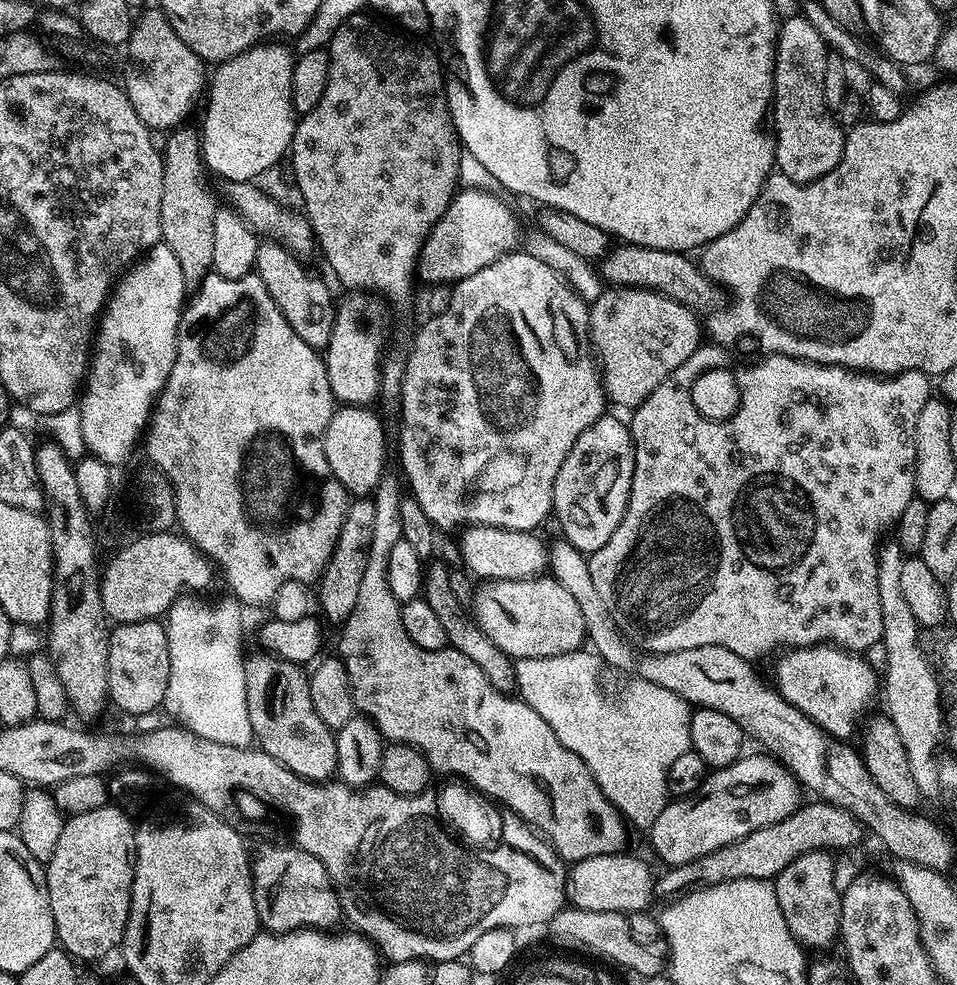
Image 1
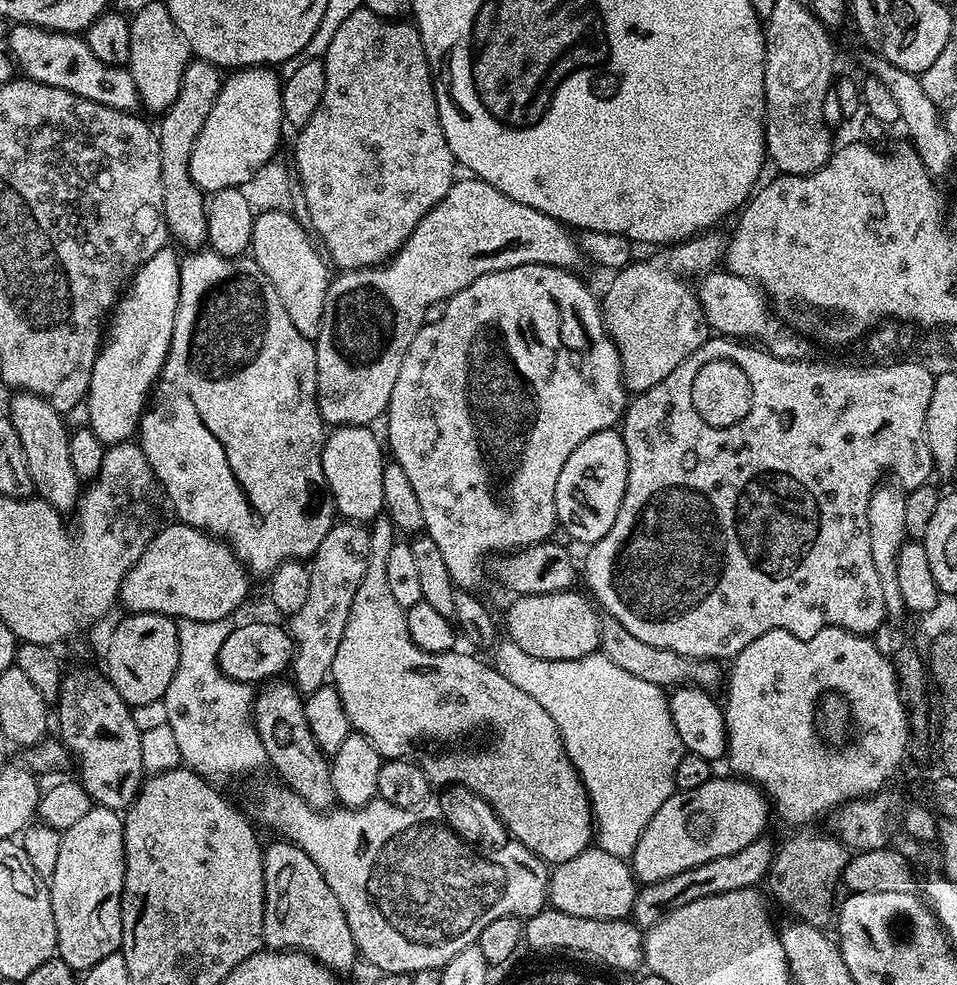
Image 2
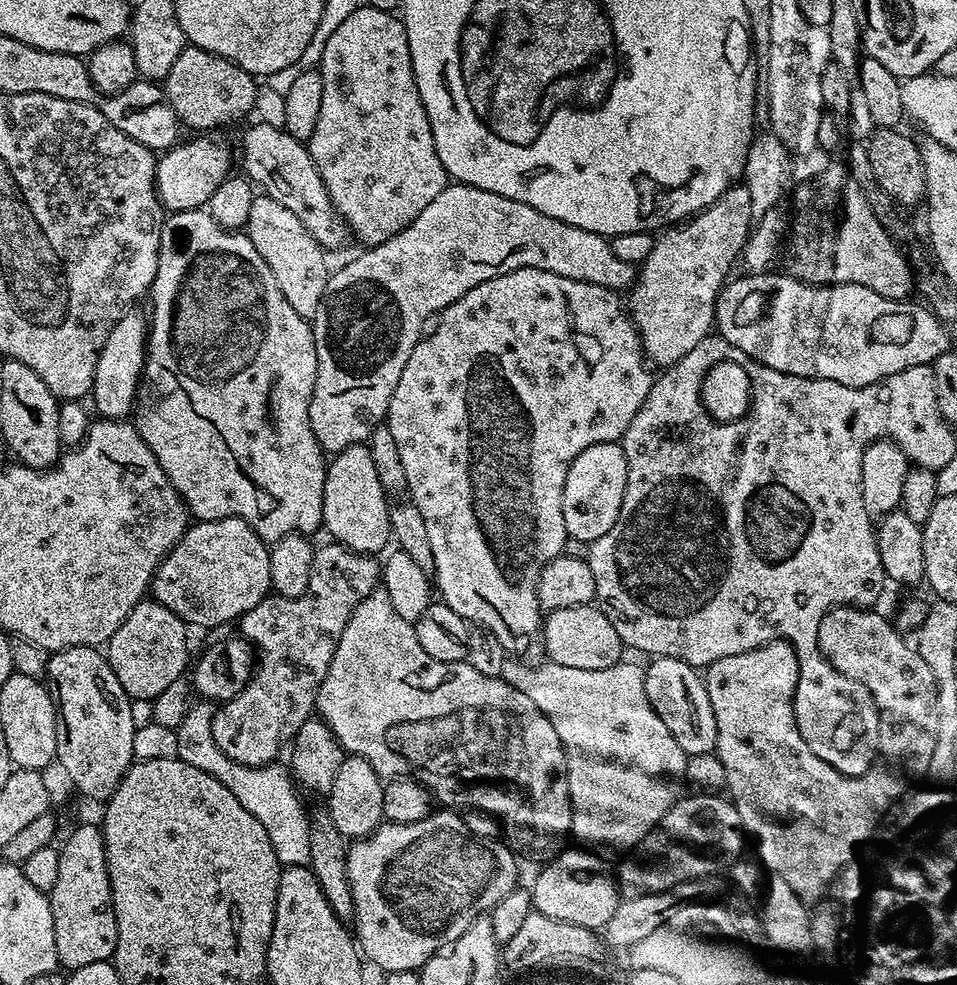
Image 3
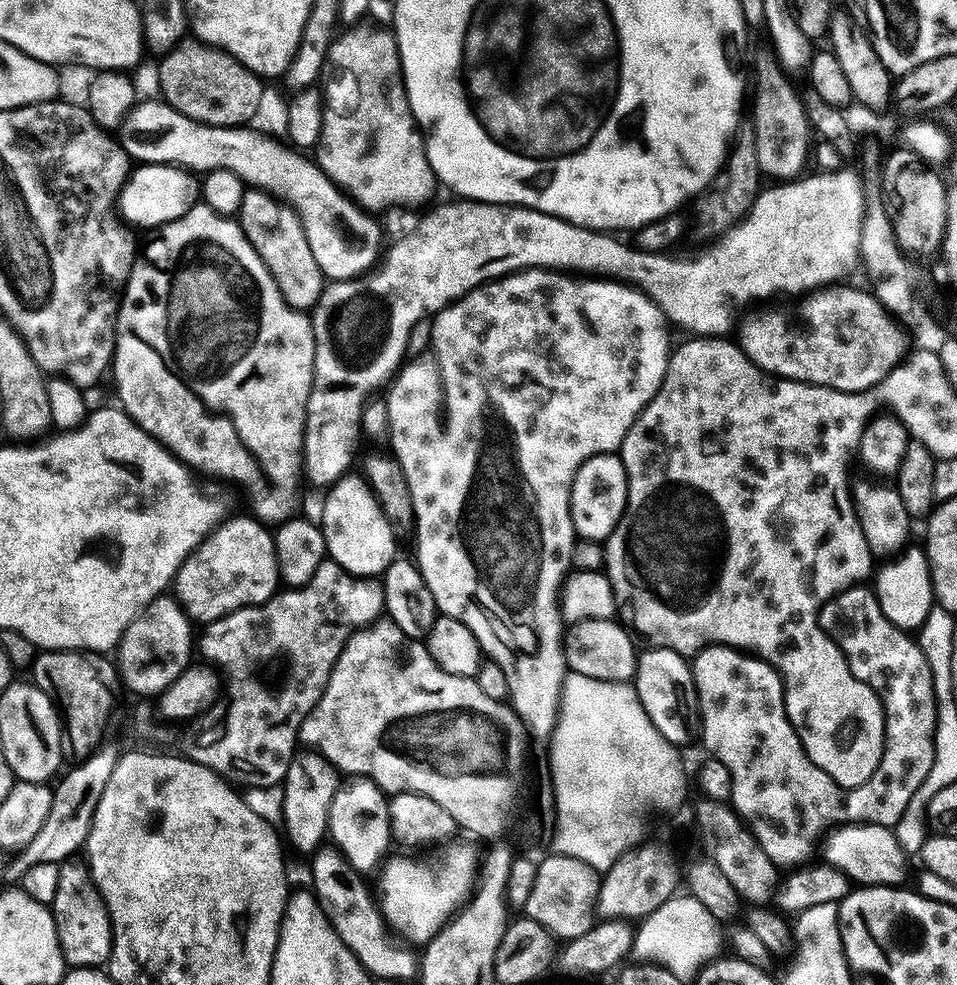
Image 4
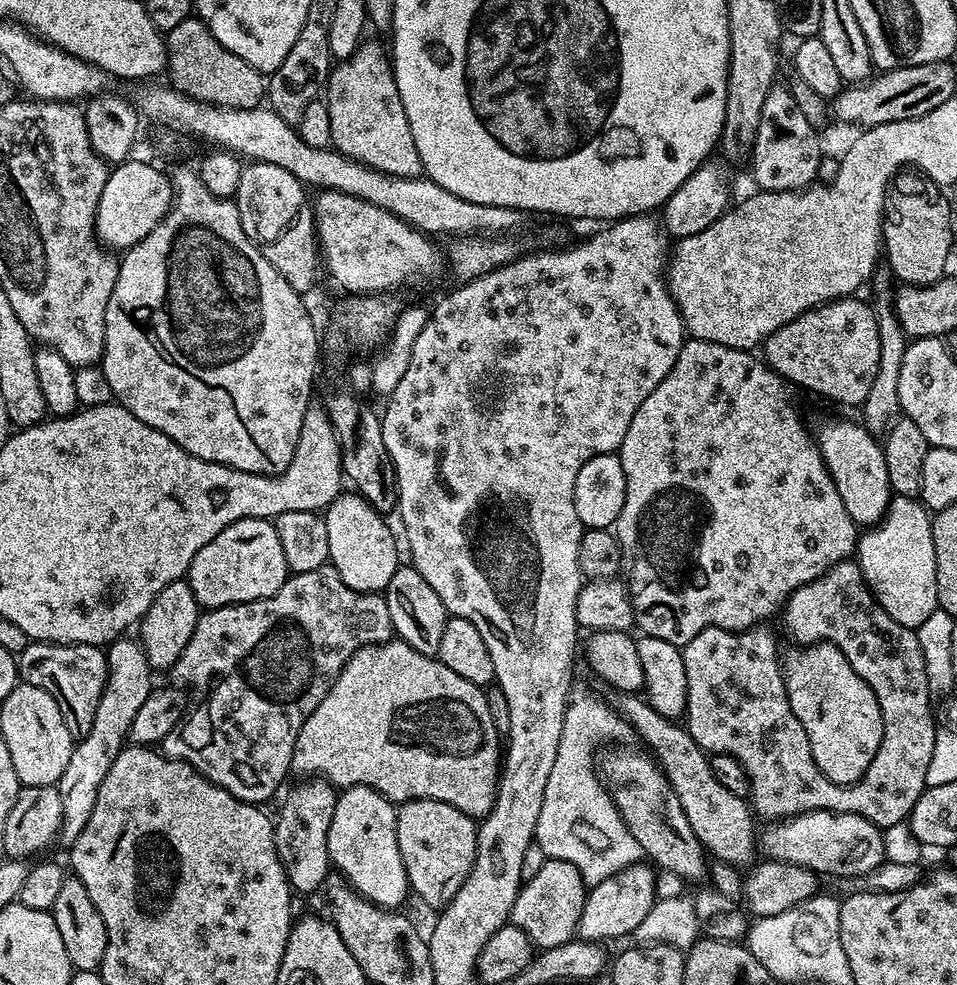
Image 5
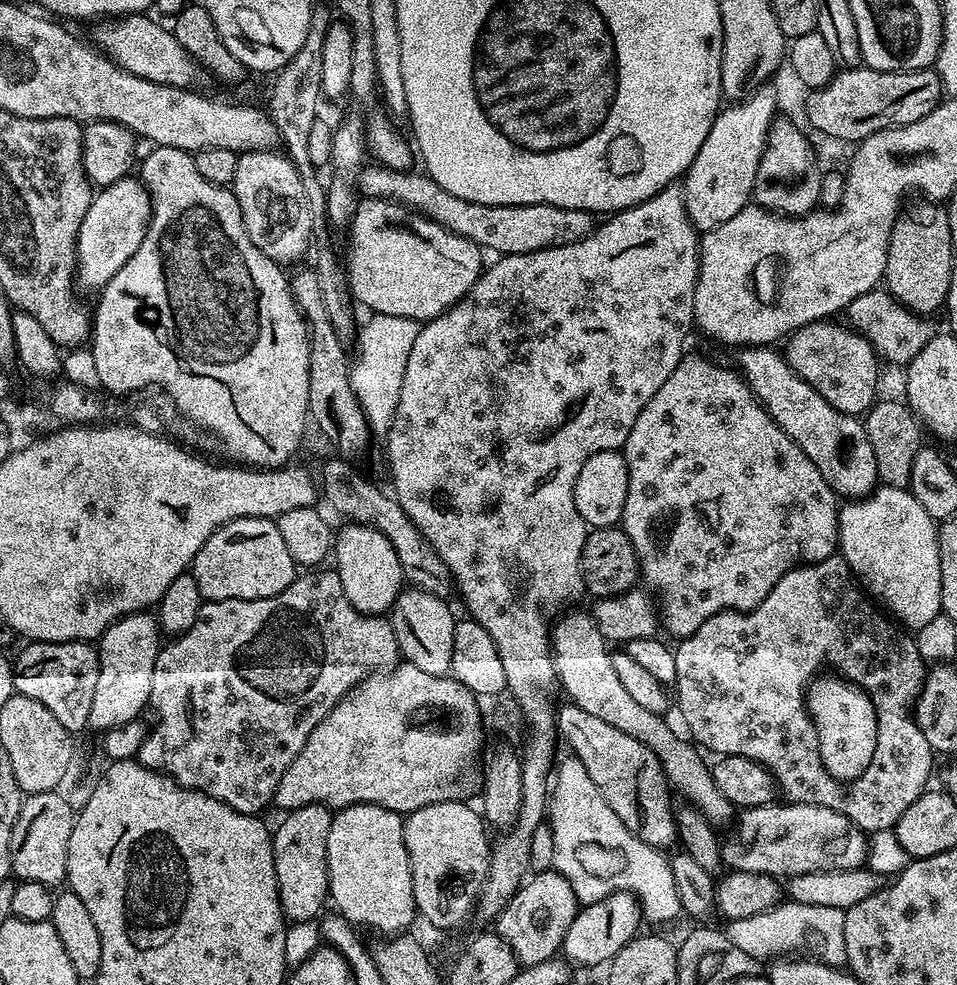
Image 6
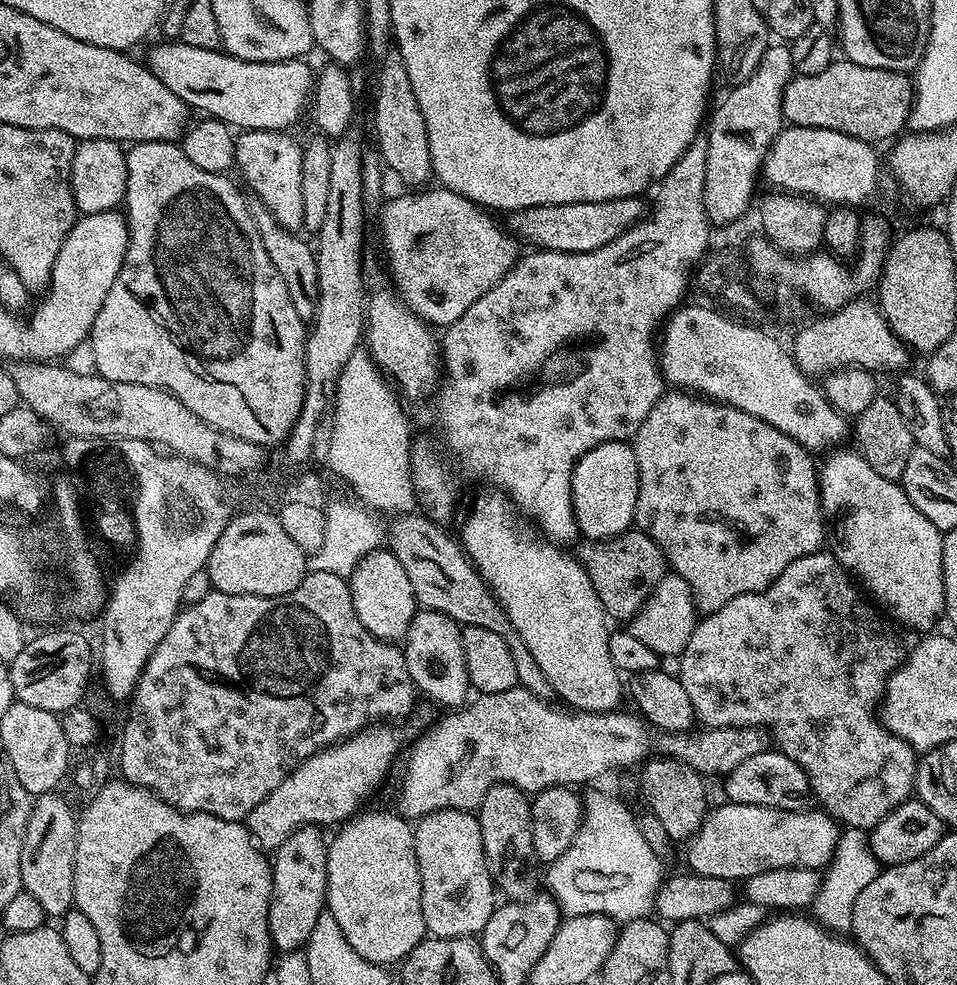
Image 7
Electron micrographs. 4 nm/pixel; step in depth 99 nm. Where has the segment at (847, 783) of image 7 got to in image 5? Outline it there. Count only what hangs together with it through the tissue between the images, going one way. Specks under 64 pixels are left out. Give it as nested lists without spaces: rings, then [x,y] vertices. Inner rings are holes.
[[[851,559],[835,564],[829,572],[823,572],[814,582],[792,593],[784,603],[783,616],[784,628],[797,640],[797,645],[811,646],[821,642],[833,644],[842,650],[847,660],[851,660],[852,669],[864,679],[870,690],[874,690],[884,723],[884,737],[864,777],[855,784],[832,784],[830,778],[818,770],[806,730],[802,730],[802,722],[798,722],[798,718],[794,718],[794,710],[790,710],[782,675],[782,660],[779,655],[776,657],[776,640],[764,626],[746,628],[742,632],[707,628],[683,645],[688,733],[705,753],[732,756],[743,766],[748,775],[750,807],[764,822],[785,821],[804,812],[830,811],[860,815],[881,830],[903,825],[914,810],[914,802],[918,802],[926,788],[926,769],[930,767],[930,758],[934,755],[938,731],[936,720],[932,717],[934,696],[928,690],[926,662],[922,662],[922,650],[918,646],[915,631],[894,622],[894,618],[882,610],[864,583],[860,565]]]

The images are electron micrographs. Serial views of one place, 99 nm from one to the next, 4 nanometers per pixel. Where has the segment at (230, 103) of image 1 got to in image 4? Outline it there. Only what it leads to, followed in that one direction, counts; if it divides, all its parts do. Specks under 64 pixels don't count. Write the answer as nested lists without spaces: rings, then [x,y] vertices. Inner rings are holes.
[[[140,164],[129,175],[125,190],[118,202],[123,217],[134,226],[142,224],[155,230],[186,214],[198,202],[202,192],[201,181],[189,169],[174,164]]]

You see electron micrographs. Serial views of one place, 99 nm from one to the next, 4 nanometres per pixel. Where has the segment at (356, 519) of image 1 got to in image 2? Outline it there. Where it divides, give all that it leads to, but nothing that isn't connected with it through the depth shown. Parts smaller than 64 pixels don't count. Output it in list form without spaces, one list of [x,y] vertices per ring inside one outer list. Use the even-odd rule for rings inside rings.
[[[341,519],[333,524],[326,538],[322,538],[322,546],[310,558],[310,594],[306,594],[306,606],[295,612],[286,624],[294,645],[290,676],[301,693],[318,690],[329,679],[338,642],[342,642],[342,630],[346,630],[346,618],[350,618],[354,594],[358,594],[358,585],[366,574],[370,538],[369,529],[363,523]]]

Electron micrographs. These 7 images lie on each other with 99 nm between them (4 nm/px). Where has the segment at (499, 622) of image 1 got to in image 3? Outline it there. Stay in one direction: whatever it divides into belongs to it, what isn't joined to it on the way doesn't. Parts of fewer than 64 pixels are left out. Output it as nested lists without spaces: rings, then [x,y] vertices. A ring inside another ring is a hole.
[[[595,603],[582,606],[566,606],[565,608],[553,608],[542,620],[542,648],[548,651],[547,659],[553,664],[562,666],[574,666],[574,670],[602,670],[621,663],[620,644],[622,637],[618,630],[610,622],[608,612]]]

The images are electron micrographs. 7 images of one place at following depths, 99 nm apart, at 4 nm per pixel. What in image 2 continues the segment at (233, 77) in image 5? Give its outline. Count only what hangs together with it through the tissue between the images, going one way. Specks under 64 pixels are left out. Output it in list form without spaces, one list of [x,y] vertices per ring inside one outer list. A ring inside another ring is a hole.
[[[189,59],[182,74],[178,96],[168,107],[167,112],[159,117],[158,135],[160,137],[160,161],[162,162],[162,206],[164,221],[168,224],[168,235],[184,250],[200,250],[208,239],[208,209],[205,193],[190,178],[190,154],[194,142],[210,118],[210,110],[220,93],[222,83],[221,69],[208,60]]]

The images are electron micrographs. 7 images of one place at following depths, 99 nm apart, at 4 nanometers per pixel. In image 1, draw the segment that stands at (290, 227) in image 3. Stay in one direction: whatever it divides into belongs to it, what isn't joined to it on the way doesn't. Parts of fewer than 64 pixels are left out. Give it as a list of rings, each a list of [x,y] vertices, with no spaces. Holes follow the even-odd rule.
[[[261,242],[256,255],[255,275],[262,278],[262,286],[270,294],[272,301],[278,306],[282,318],[290,322],[290,330],[306,342],[306,346],[317,350],[327,349],[330,334],[336,317],[336,304],[332,300],[332,292],[316,276],[311,276],[299,264],[287,248],[275,242]]]

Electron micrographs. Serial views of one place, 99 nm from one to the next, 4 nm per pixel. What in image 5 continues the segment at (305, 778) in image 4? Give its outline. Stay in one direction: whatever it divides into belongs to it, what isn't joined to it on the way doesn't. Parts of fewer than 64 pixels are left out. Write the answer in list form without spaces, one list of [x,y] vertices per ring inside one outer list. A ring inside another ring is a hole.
[[[308,778],[289,794],[280,808],[280,817],[274,820],[276,829],[276,853],[288,875],[293,893],[316,892],[325,887],[330,873],[328,859],[328,835],[334,818],[334,806],[338,792],[323,778]]]

